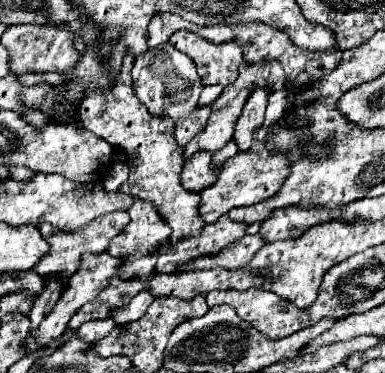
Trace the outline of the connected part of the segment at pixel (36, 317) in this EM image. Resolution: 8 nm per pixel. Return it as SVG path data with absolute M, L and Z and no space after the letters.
M52 280L52 284L48 284L48 288L36 298L36 304L32 306L30 312L30 322L32 322L32 330L36 330L40 326L40 322L44 320L44 316L54 308L54 304L60 298L60 282Z

